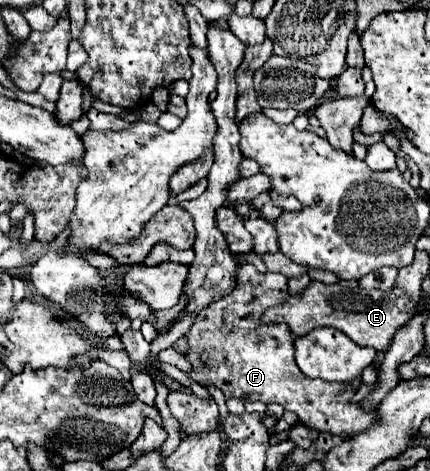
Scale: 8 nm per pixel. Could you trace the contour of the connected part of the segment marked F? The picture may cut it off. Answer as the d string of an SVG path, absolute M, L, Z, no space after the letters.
M245 262L239 264L235 270L237 284L231 294L219 298L217 302L209 304L205 310L201 310L185 334L189 350L185 352L185 358L191 362L189 378L199 382L203 388L215 386L219 388L225 398L239 398L243 402L265 402L265 404L281 404L287 412L293 412L299 416L299 424L305 424L307 428L327 432L333 436L343 436L349 440L349 436L357 436L357 432L369 430L379 418L377 408L363 410L361 402L353 402L353 396L357 394L355 388L349 388L349 382L327 382L321 378L307 378L295 364L293 356L293 336L289 332L289 326L285 322L263 322L261 316L267 308L279 306L287 300L287 278L281 274L261 274L253 264Z

